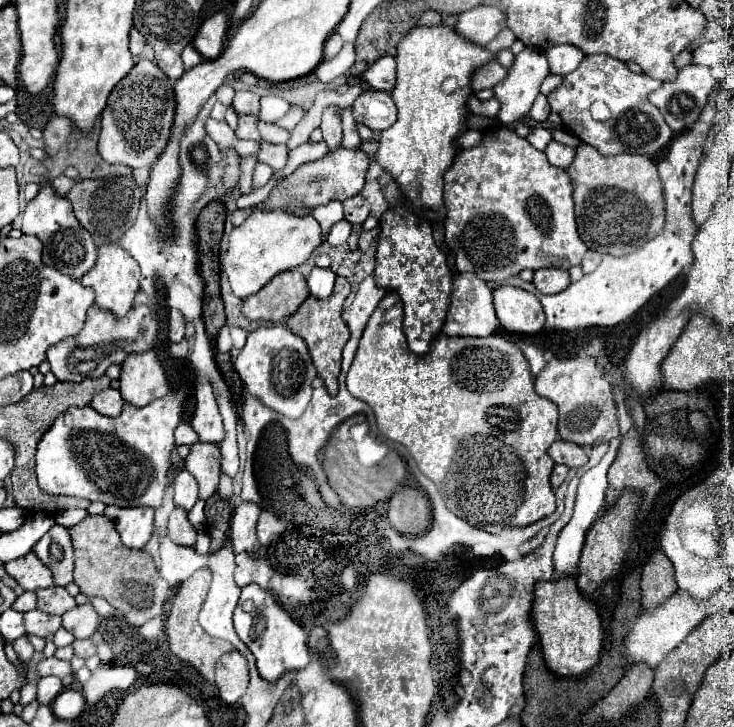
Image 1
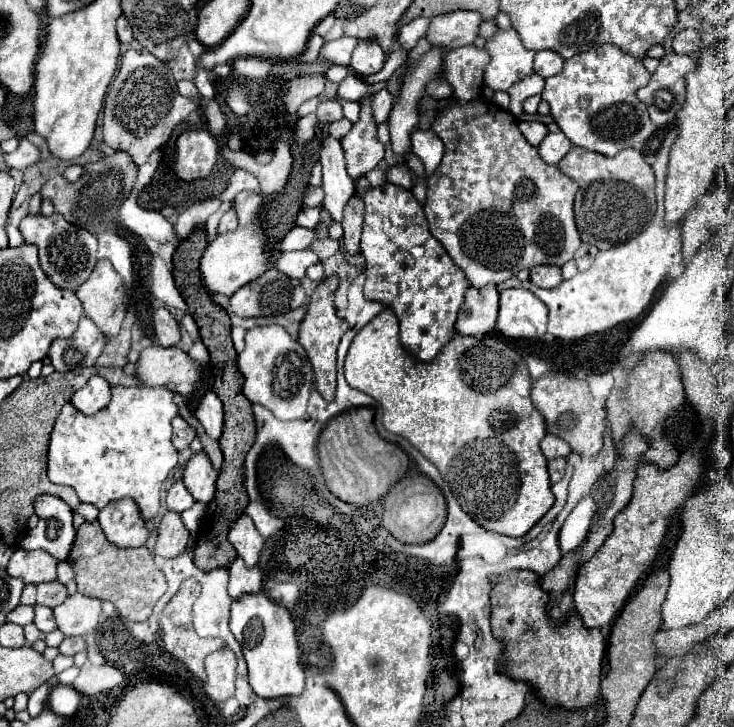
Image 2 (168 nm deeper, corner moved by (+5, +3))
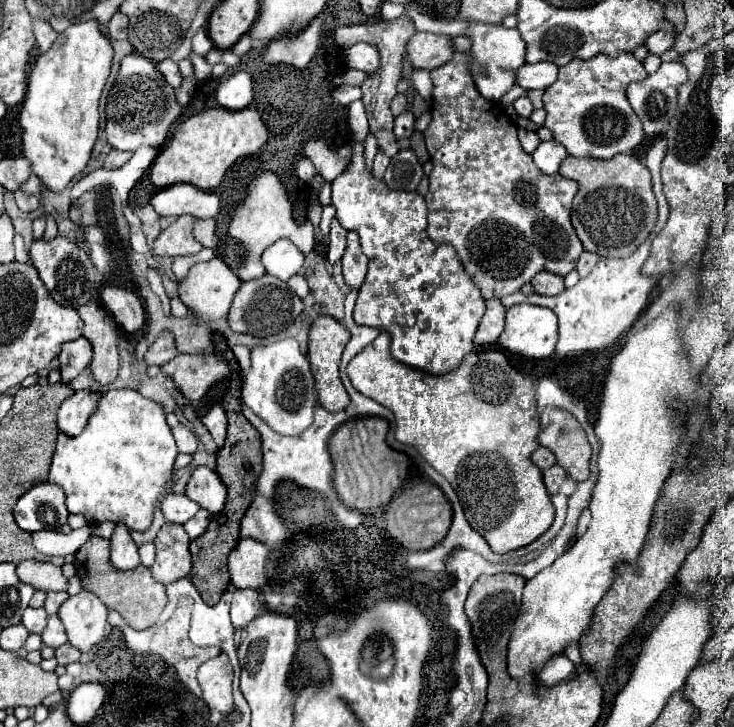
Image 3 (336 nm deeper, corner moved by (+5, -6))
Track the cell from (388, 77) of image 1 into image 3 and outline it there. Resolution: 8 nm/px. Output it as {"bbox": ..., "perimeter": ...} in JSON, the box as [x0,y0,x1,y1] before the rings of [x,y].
{"bbox":[345,43,379,73],"perimeter":[[[355,43],[345,49],[345,61],[347,61],[347,67],[351,69],[373,73],[379,65],[379,53],[369,43]]]}

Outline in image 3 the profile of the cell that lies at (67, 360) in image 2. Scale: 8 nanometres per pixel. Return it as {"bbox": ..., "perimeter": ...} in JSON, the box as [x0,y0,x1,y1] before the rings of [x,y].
{"bbox":[59,337,91,383],"perimeter":[[[79,337],[75,341],[63,343],[59,353],[59,365],[61,365],[61,379],[67,383],[73,377],[77,377],[91,361],[91,345],[85,337]]]}

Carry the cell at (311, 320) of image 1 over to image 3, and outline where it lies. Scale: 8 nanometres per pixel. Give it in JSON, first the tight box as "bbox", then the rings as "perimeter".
{"bbox":[309,315,351,413],"perimeter":[[[321,315],[319,319],[315,319],[313,329],[309,331],[309,363],[311,363],[311,371],[315,377],[315,389],[319,395],[319,403],[321,407],[333,413],[345,409],[349,403],[349,395],[339,377],[339,361],[341,361],[343,349],[349,339],[351,339],[351,333],[347,333],[347,329],[329,315]]]}

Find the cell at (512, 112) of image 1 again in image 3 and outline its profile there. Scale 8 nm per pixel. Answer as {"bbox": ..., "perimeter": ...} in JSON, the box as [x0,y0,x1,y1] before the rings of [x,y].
{"bbox":[465,21,525,101],"perimeter":[[[469,21],[465,35],[469,35],[471,39],[473,61],[469,63],[469,71],[473,75],[477,91],[489,101],[499,101],[515,85],[515,73],[525,63],[525,43],[519,37],[519,31],[507,29],[503,25]]]}

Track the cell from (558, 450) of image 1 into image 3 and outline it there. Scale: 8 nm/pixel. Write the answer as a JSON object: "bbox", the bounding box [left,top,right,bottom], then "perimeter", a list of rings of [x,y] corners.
{"bbox":[531,447,555,471],"perimeter":[[[539,447],[539,449],[535,449],[535,453],[531,453],[531,461],[533,461],[541,471],[545,471],[545,469],[549,469],[549,467],[555,465],[555,455],[553,455],[549,449]]]}

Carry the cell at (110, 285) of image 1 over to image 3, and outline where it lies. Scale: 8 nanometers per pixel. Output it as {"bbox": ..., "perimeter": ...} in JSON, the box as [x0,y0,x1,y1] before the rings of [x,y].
{"bbox":[79,301,119,387],"perimeter":[[[89,301],[79,309],[79,315],[85,323],[83,337],[91,341],[93,359],[89,363],[91,377],[103,387],[111,385],[117,379],[119,371],[119,351],[117,339],[119,329],[107,311],[97,301]]]}

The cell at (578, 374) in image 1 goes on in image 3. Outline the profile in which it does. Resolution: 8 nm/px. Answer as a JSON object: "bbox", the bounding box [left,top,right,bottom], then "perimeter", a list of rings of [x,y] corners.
{"bbox":[539,409,591,483],"perimeter":[[[545,409],[539,415],[539,423],[539,445],[553,451],[557,465],[561,465],[575,483],[585,481],[589,477],[591,445],[579,421],[569,411]]]}

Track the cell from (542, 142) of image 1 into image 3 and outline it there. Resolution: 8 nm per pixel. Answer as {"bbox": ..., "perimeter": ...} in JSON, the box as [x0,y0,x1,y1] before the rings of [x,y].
{"bbox":[519,129,539,153],"perimeter":[[[519,129],[519,141],[521,147],[525,149],[525,153],[533,153],[535,147],[539,145],[539,137],[535,131],[527,131],[527,129]]]}

